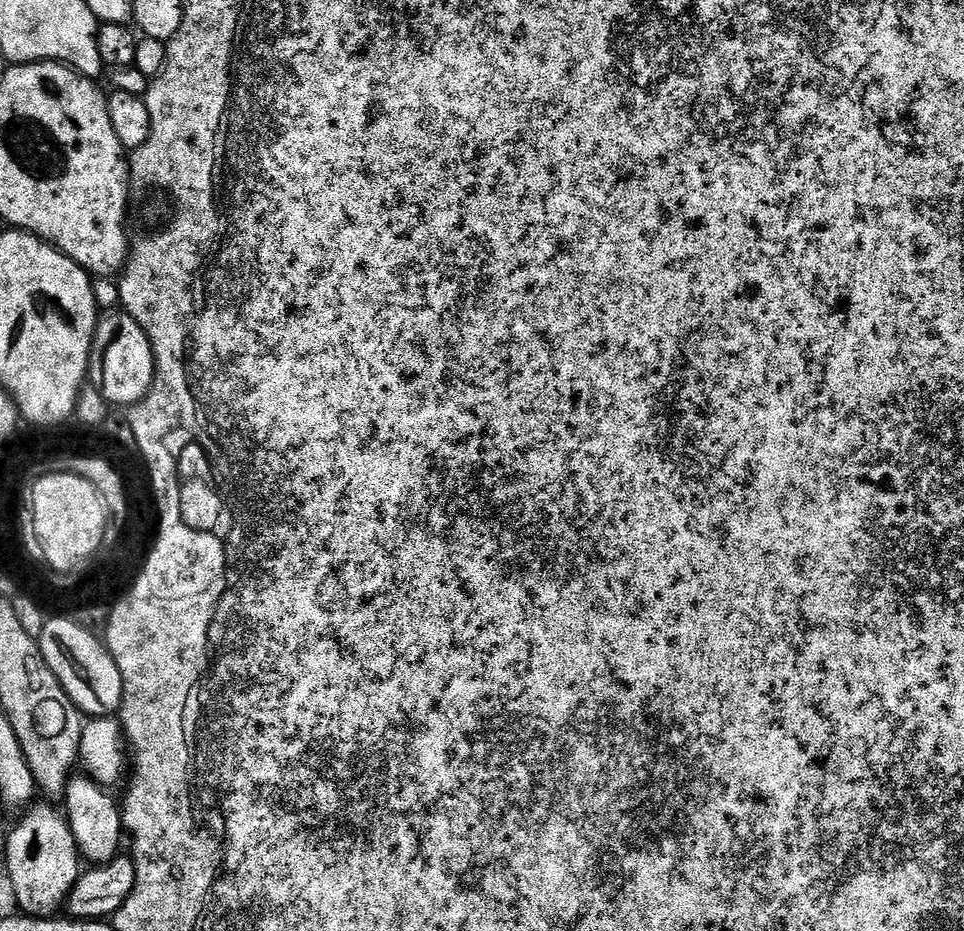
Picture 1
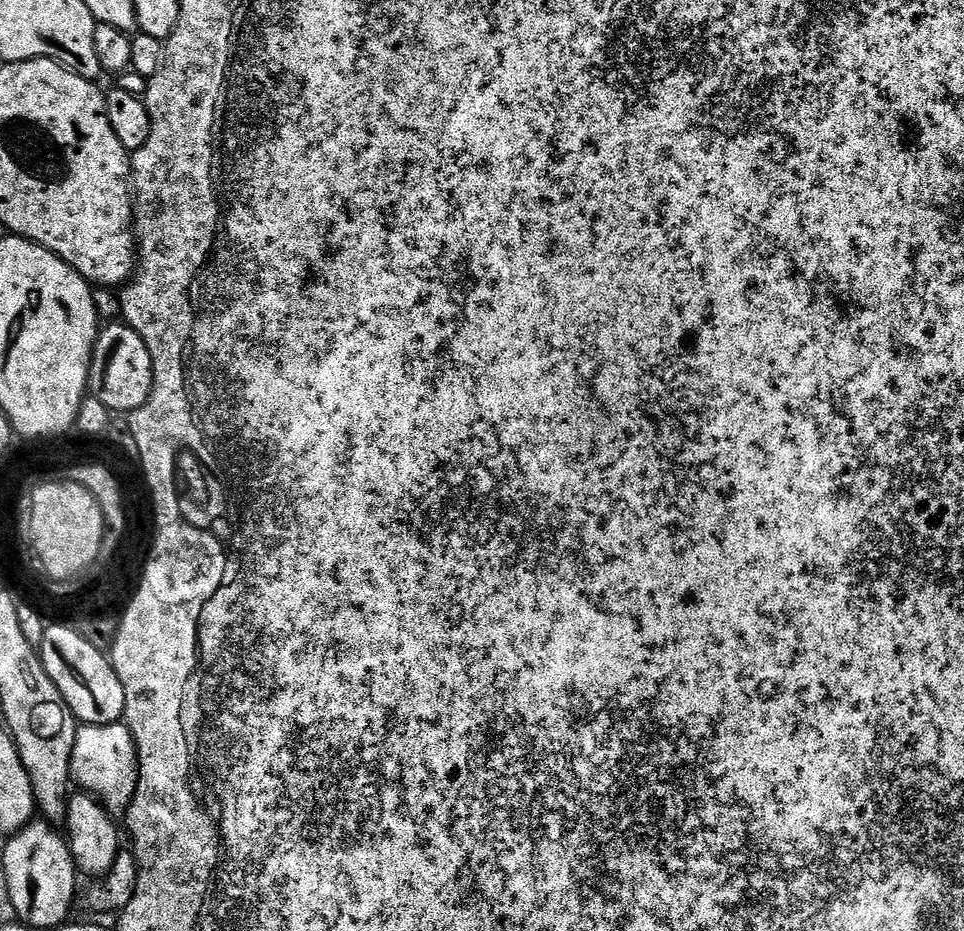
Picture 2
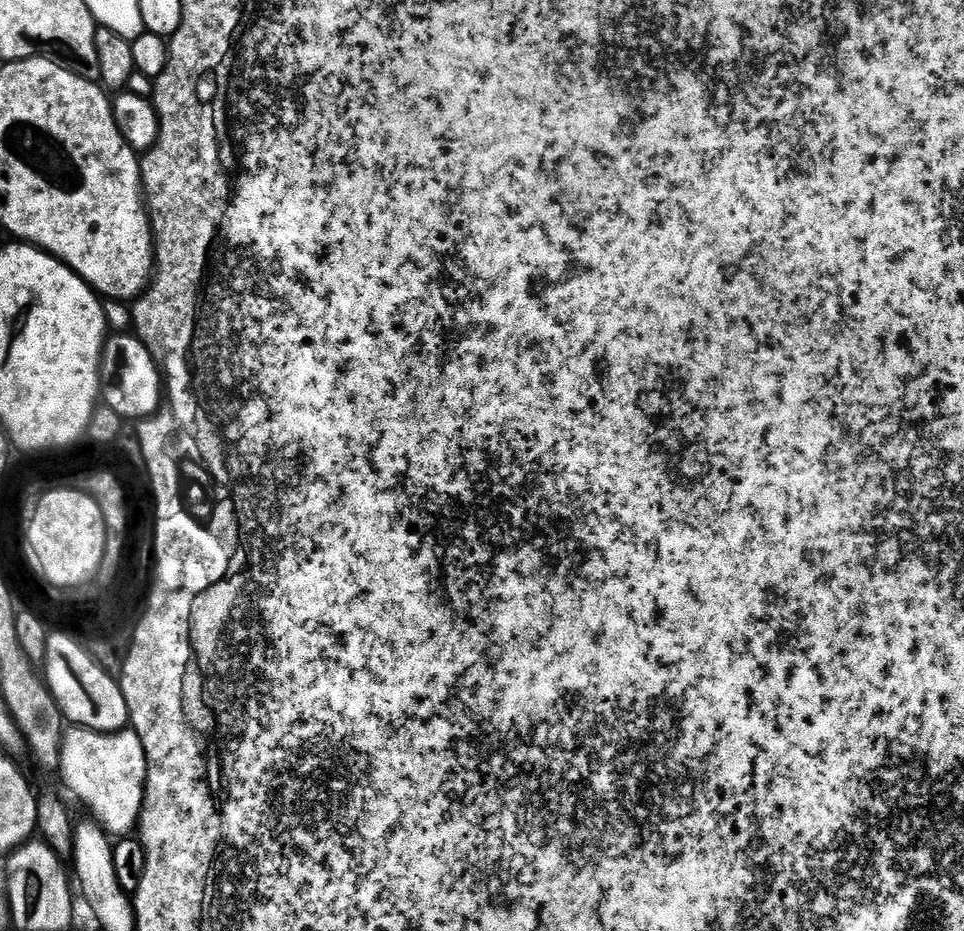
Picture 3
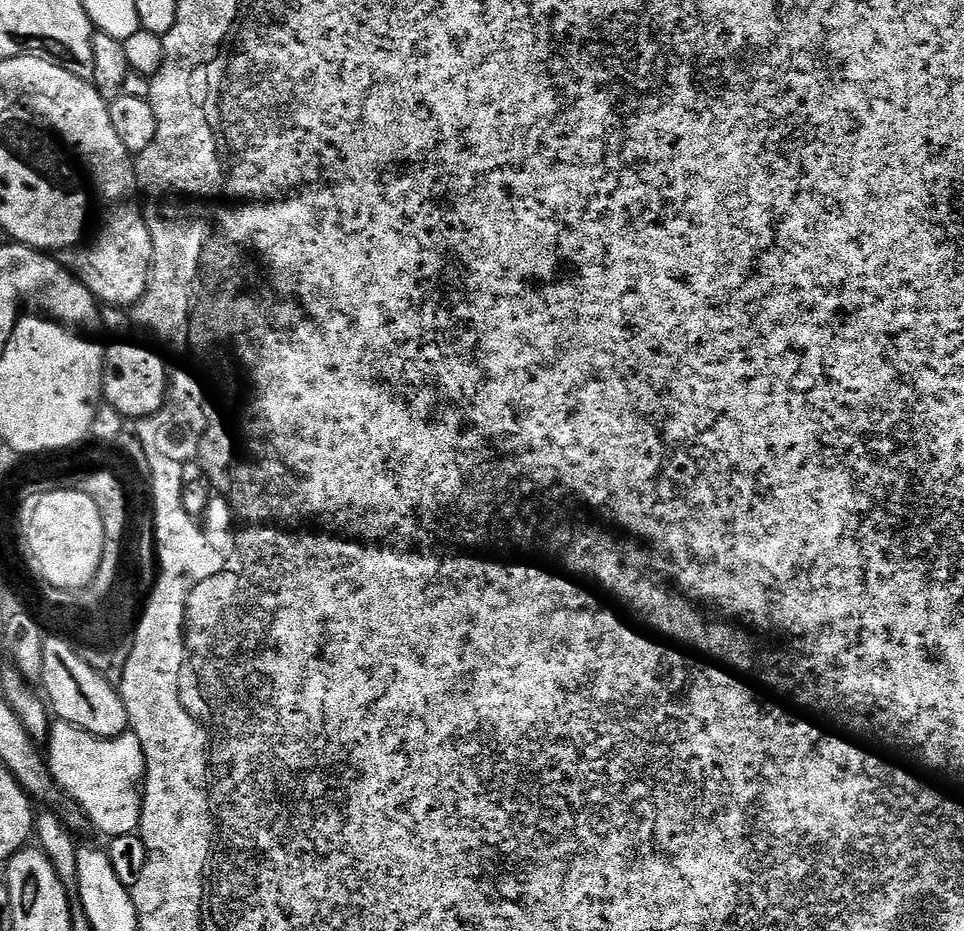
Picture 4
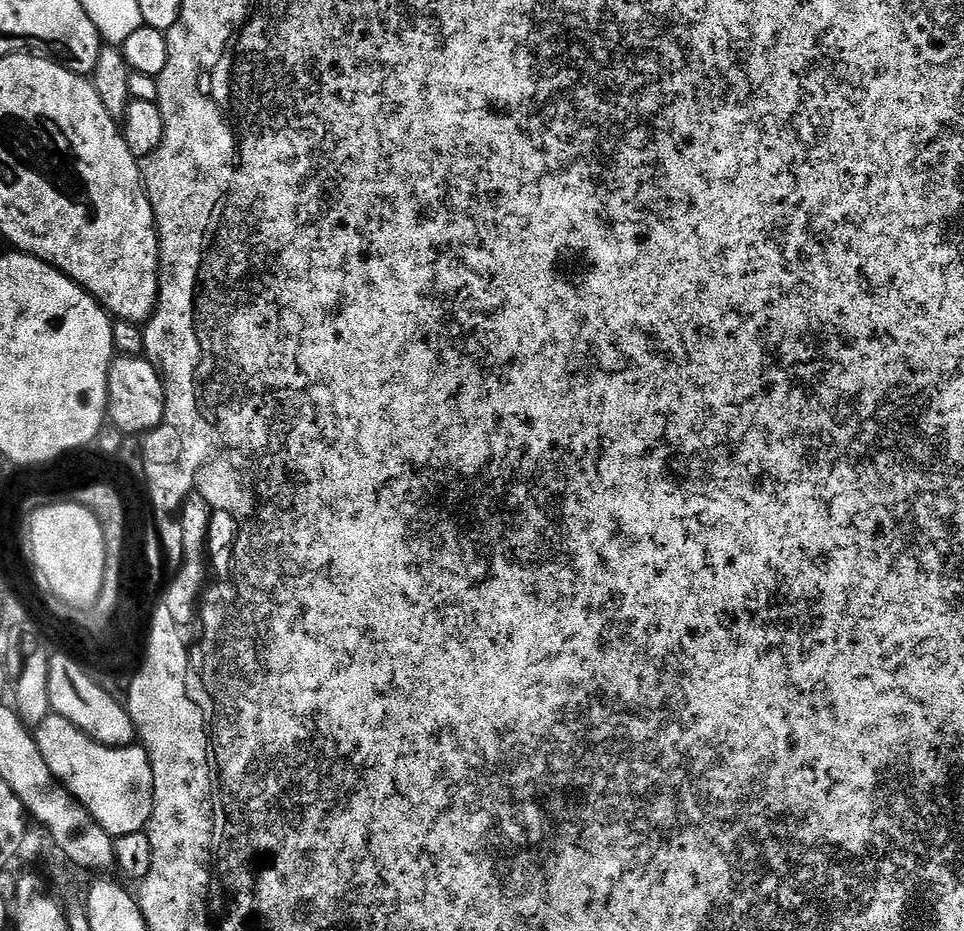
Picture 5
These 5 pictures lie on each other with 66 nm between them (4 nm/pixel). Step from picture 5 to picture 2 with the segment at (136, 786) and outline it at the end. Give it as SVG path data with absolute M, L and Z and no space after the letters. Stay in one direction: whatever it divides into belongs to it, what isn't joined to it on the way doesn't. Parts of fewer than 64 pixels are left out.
M86 724L76 729L72 755L72 780L80 783L85 793L91 794L113 814L127 813L136 793L140 777L140 761L136 759L136 743L128 725Z

